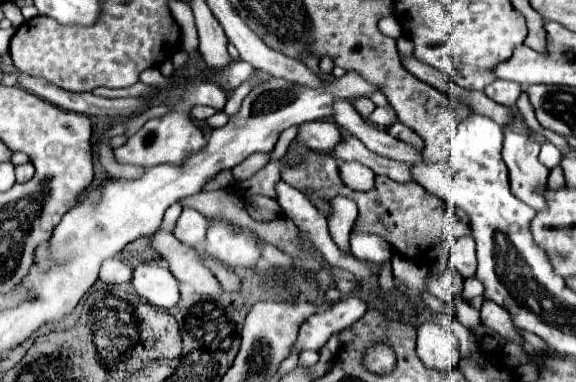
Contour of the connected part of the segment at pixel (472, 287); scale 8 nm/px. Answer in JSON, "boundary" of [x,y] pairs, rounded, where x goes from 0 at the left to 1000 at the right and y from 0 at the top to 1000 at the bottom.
{"boundary":[[[825,725],[807,730],[807,741],[804,741],[804,772],[807,772],[811,783],[818,783],[818,777],[825,777],[825,772],[835,772],[835,767],[839,767],[839,751],[835,751],[835,741],[832,741]]]}

